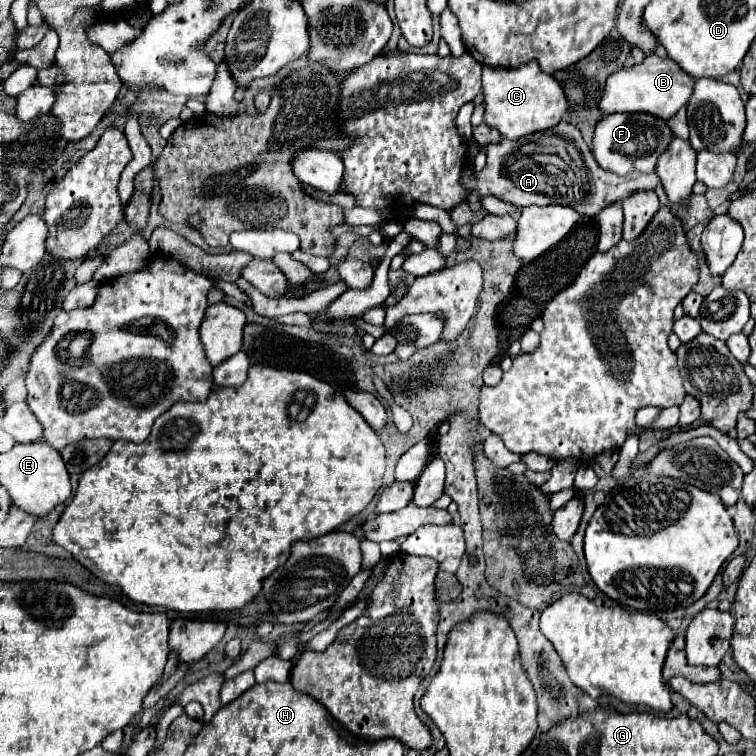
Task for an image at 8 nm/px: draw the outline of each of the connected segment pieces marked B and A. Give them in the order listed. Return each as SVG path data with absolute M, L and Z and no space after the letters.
M651 54L643 60L643 64L633 66L633 68L621 68L607 78L599 108L605 114L649 112L663 120L669 120L673 114L677 114L679 108L689 104L689 100L693 96L693 88L695 88L695 78L691 78L687 72L683 72L677 62L673 62L671 58L663 60L657 54Z
M561 120L557 126L523 136L521 140L503 140L501 144L487 146L487 166L475 178L475 190L481 196L493 194L517 206L573 206L579 214L595 218L611 202L621 202L639 190L653 190L657 182L659 176L655 172L635 172L621 178L603 170L581 138L581 132L571 122Z

